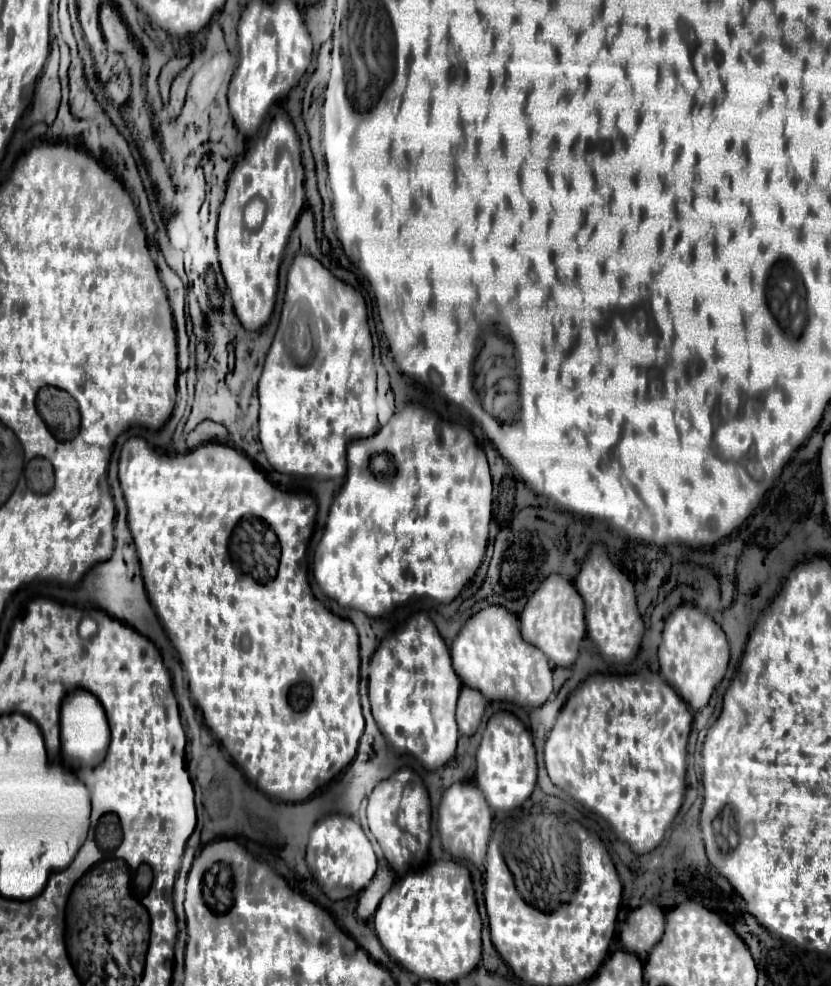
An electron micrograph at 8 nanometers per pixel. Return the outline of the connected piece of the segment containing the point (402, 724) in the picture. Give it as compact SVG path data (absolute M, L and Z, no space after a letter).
M414 613L406 619L404 625L400 625L390 637L382 639L376 653L370 661L370 683L368 683L368 695L372 705L372 715L384 733L384 737L394 745L400 753L412 753L420 763L436 771L438 767L446 765L455 757L456 742L459 738L458 725L456 725L456 701L460 694L460 679L452 669L450 663L450 651L440 637L436 625L430 621L426 613Z

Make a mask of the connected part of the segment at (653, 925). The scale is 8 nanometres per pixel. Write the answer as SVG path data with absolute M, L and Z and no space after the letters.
M644 903L634 909L620 931L620 941L626 951L644 957L664 933L664 909L656 903Z

